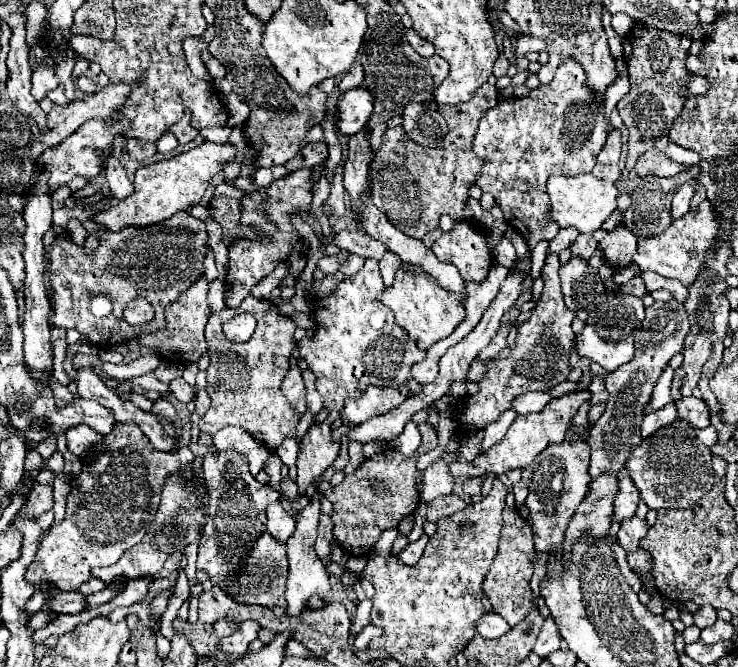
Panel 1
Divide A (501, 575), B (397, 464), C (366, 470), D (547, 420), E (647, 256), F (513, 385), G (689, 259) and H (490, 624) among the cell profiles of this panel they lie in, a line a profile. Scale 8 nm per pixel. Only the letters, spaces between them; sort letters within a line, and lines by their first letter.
A
B C
D
E G
F
H

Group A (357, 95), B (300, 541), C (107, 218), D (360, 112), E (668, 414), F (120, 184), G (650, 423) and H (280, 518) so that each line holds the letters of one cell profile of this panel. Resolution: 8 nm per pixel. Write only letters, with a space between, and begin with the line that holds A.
A D
B
C
E G
F
H

